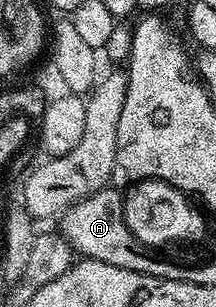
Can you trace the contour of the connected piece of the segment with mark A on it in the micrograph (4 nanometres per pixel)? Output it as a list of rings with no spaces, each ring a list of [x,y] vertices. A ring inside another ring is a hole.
[[[106,188],[95,192],[89,198],[79,200],[70,210],[60,215],[59,233],[72,244],[78,255],[86,259],[111,264],[115,268],[127,268],[131,272],[143,272],[147,276],[181,281],[177,267],[182,263],[154,254],[147,249],[142,239],[133,235],[131,228],[127,228],[123,216],[122,197],[120,189]]]

